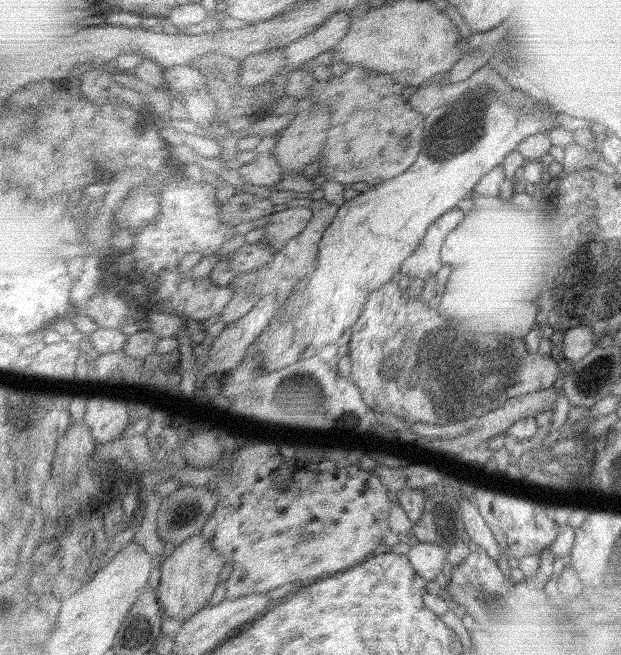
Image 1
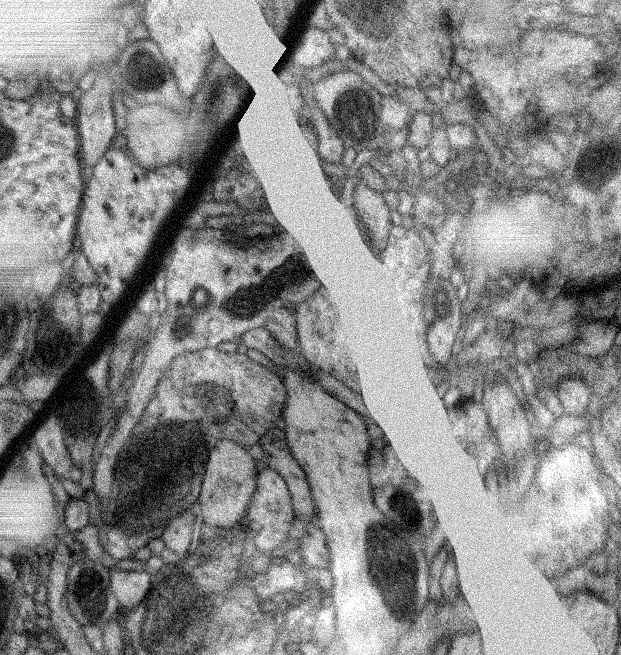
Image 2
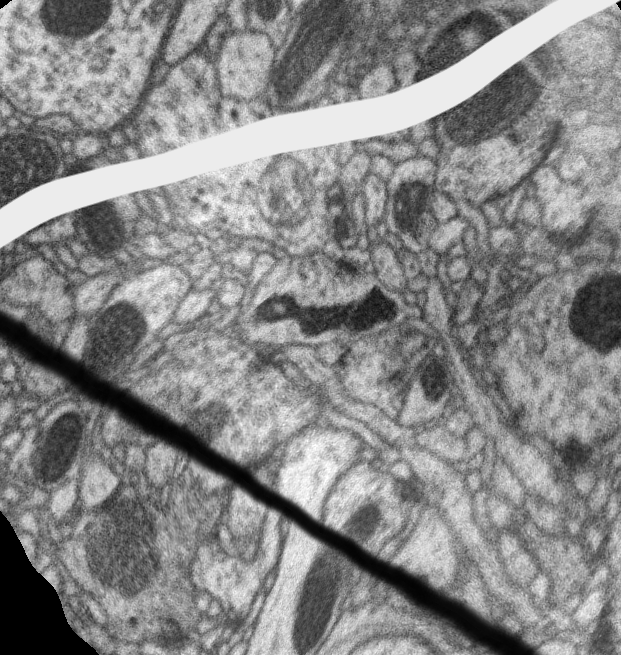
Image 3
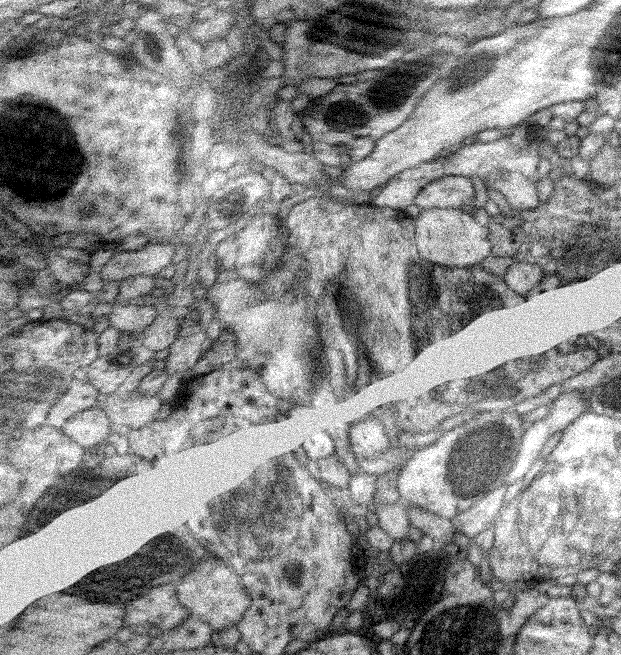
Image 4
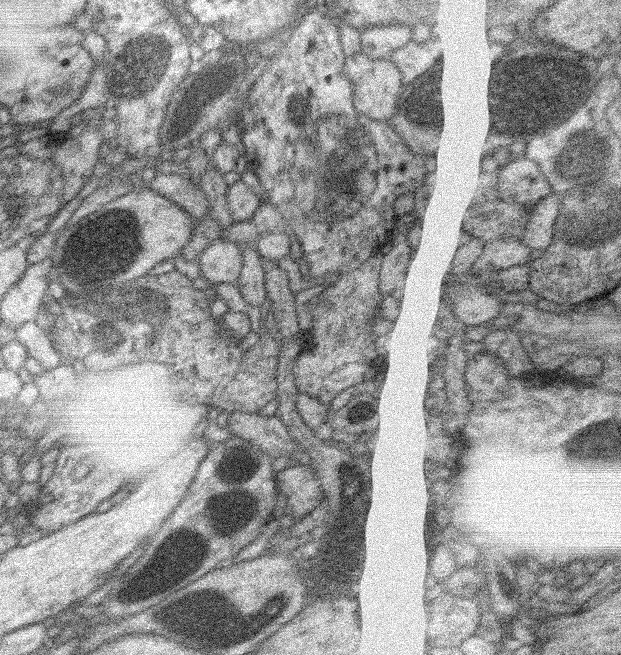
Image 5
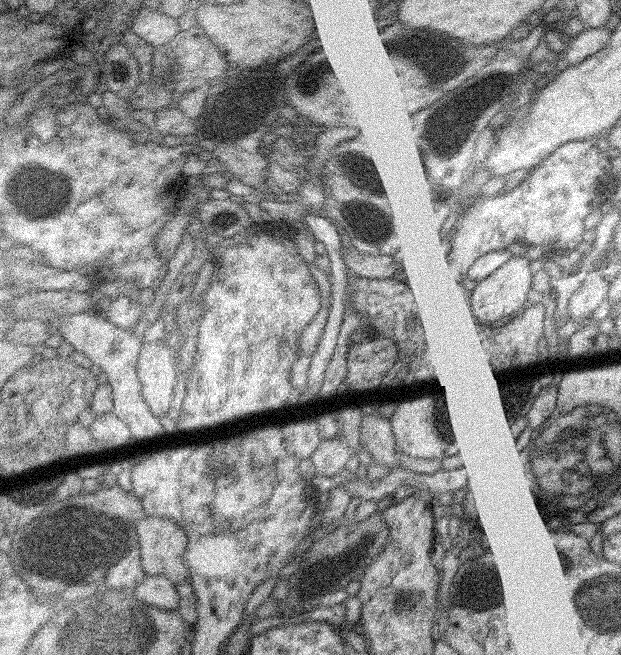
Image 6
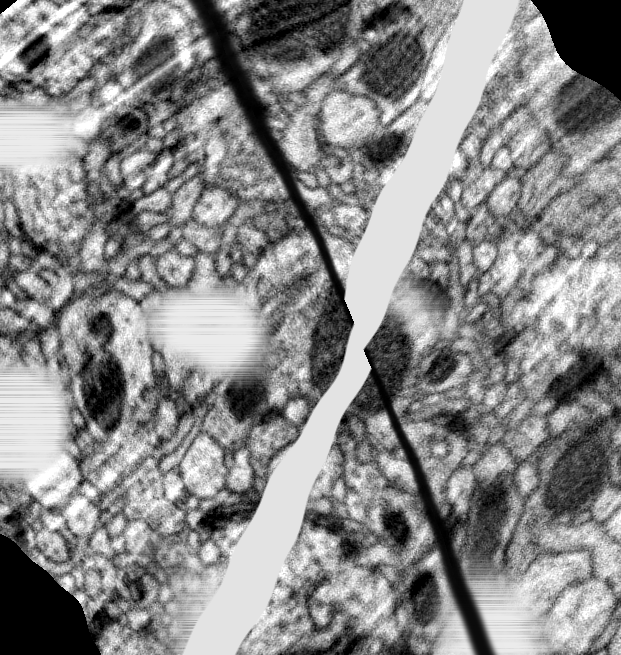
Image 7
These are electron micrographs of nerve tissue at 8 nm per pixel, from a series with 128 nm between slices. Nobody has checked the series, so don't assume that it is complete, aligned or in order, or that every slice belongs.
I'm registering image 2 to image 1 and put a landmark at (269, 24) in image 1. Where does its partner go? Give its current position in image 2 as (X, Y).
(612, 439)

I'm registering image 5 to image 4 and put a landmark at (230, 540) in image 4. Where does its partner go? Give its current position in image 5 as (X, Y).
(356, 132)

